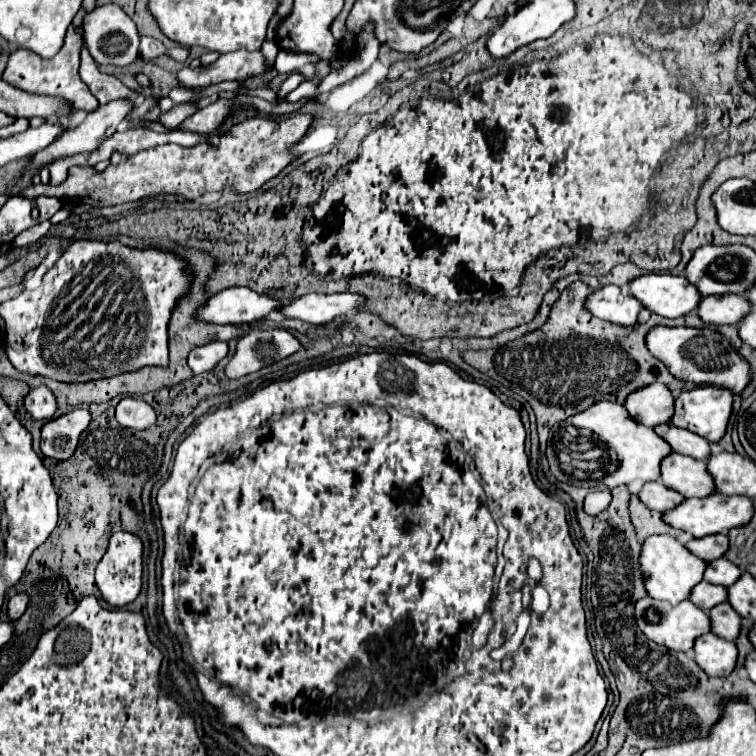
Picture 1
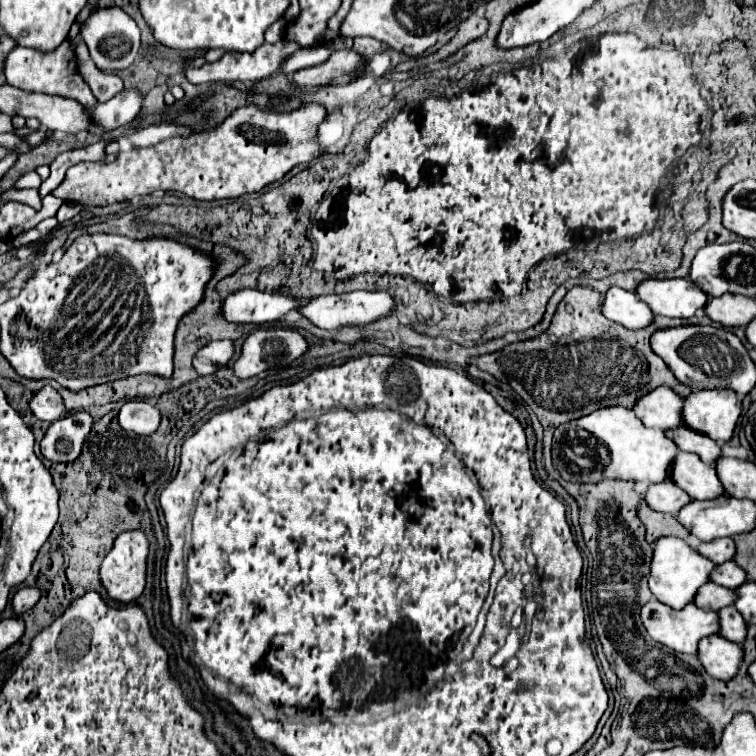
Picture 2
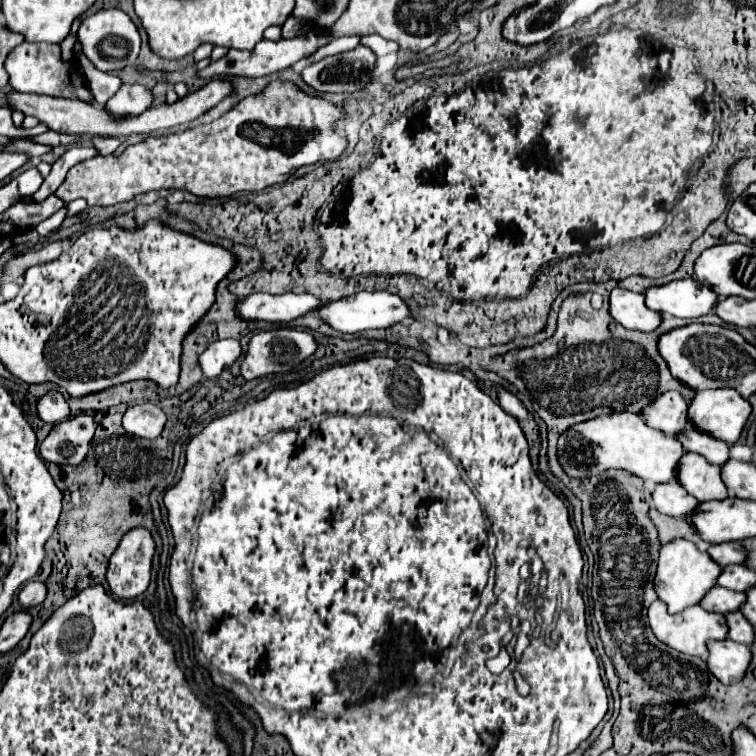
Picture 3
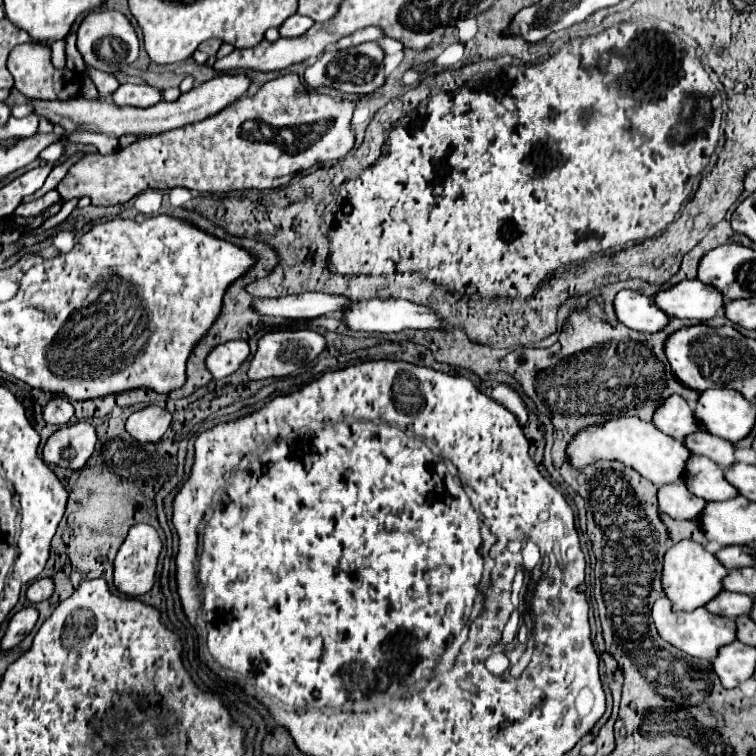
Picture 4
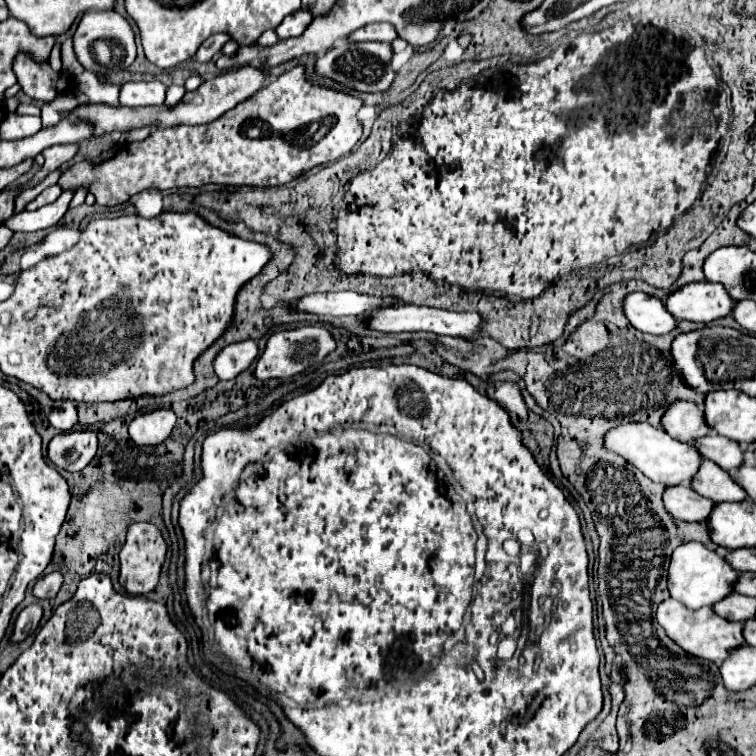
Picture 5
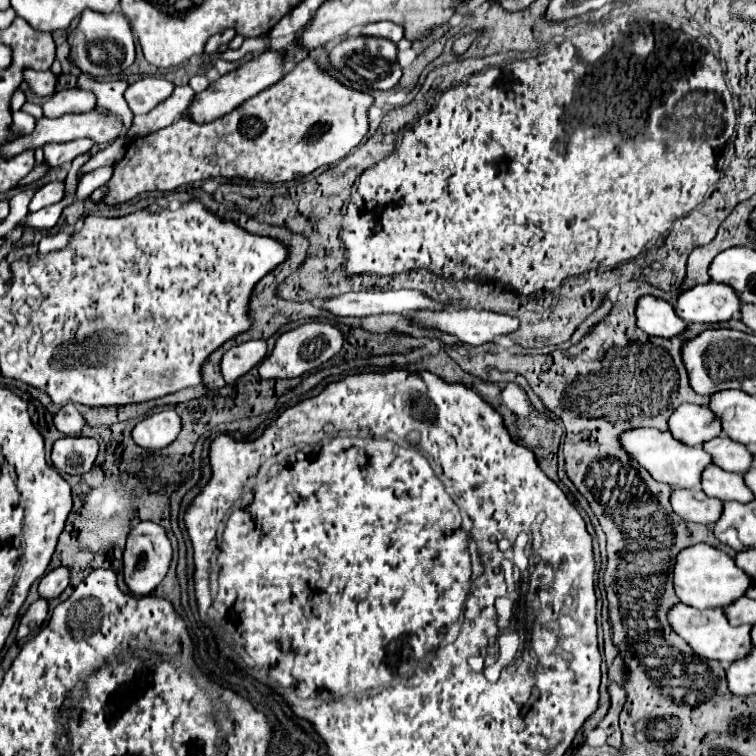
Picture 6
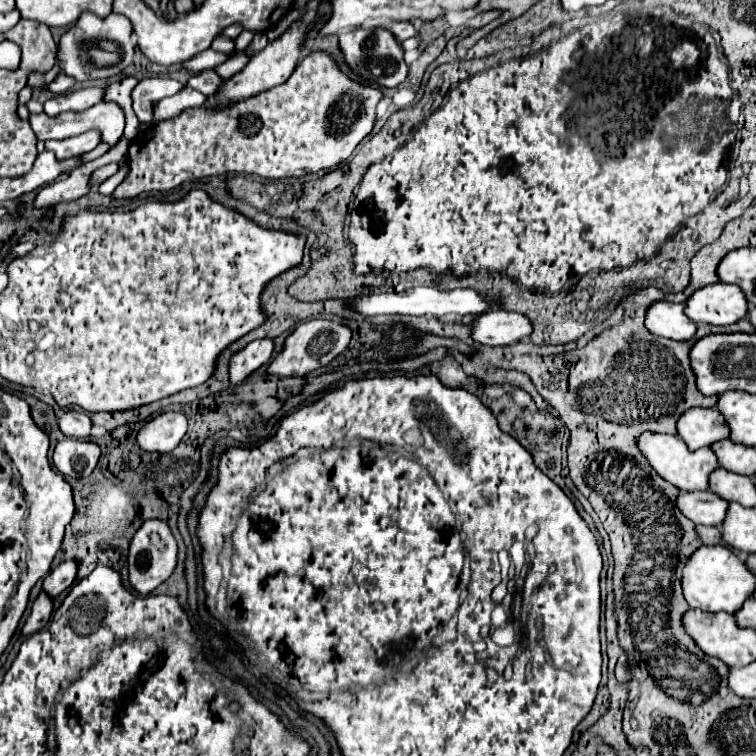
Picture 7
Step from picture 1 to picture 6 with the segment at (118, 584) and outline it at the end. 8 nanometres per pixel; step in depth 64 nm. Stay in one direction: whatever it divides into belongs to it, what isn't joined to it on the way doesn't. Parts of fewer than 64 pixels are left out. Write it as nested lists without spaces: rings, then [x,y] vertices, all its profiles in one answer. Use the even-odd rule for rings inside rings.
[[[140,522],[128,534],[124,548],[124,582],[132,594],[144,596],[150,594],[166,576],[172,558],[172,546],[162,526],[154,522]]]

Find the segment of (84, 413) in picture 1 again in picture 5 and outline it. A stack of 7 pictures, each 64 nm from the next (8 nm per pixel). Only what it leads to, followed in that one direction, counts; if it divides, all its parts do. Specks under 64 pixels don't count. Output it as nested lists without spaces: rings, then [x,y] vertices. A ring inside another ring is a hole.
[[[70,430],[54,436],[48,444],[48,460],[68,472],[80,472],[90,464],[98,448],[96,432]]]

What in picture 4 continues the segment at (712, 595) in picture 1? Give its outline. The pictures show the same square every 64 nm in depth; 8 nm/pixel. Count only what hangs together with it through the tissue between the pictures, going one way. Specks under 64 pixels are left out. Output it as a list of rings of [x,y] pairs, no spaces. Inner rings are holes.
[[[722,590],[720,594],[716,594],[710,602],[704,604],[704,608],[712,614],[720,614],[720,616],[728,616],[728,618],[736,618],[740,614],[748,614],[752,608],[752,598],[748,594],[736,594],[736,592],[728,592]]]

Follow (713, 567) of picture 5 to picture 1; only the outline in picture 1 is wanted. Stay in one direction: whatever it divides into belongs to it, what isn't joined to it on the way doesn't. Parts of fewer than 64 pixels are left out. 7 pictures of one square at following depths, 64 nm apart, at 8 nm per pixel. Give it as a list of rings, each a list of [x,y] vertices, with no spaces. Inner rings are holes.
[[[648,536],[640,552],[640,568],[644,572],[644,586],[648,596],[656,600],[666,600],[672,606],[686,600],[696,582],[702,580],[706,562],[690,554],[676,538],[672,536]]]

